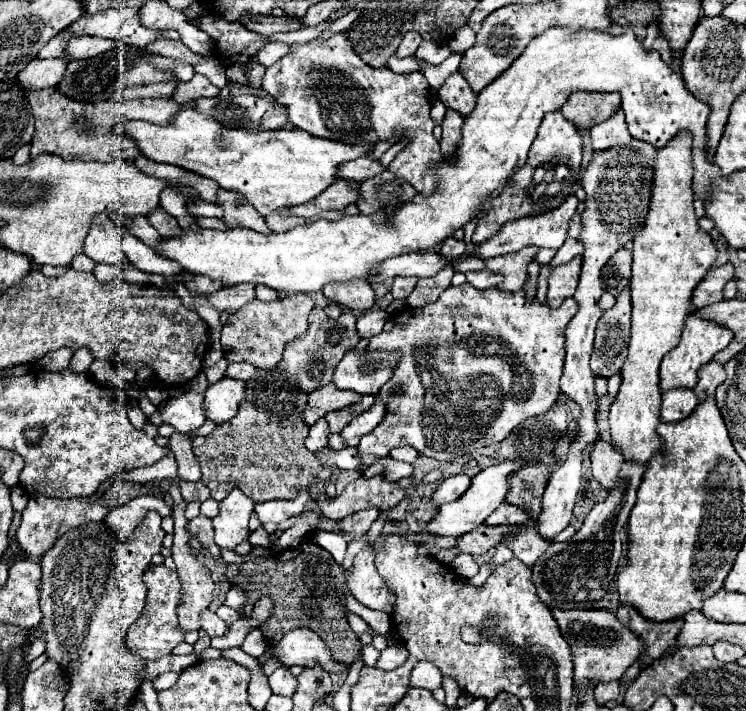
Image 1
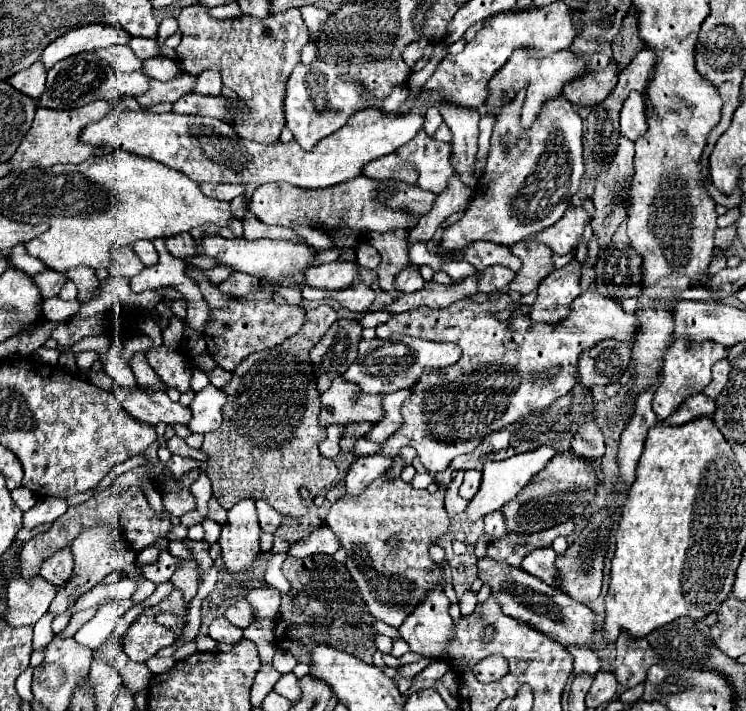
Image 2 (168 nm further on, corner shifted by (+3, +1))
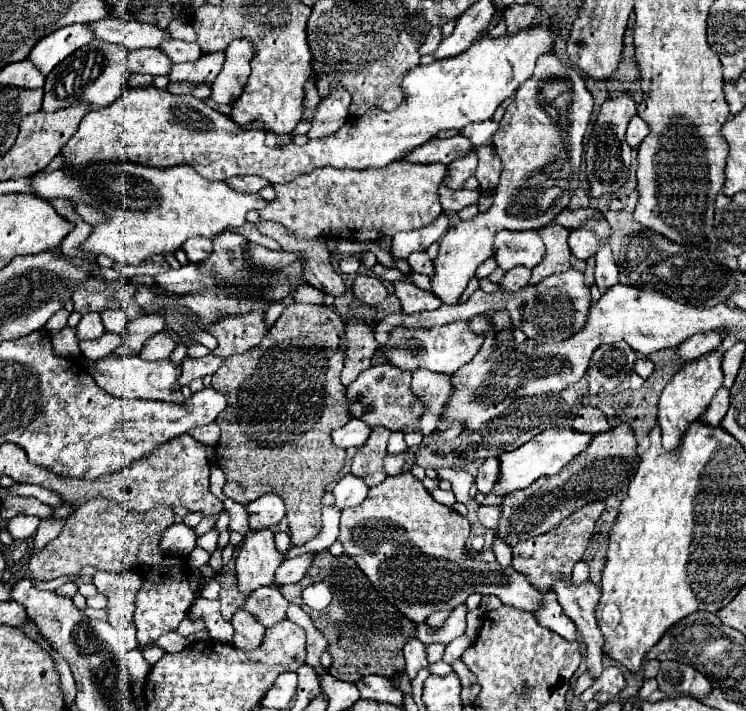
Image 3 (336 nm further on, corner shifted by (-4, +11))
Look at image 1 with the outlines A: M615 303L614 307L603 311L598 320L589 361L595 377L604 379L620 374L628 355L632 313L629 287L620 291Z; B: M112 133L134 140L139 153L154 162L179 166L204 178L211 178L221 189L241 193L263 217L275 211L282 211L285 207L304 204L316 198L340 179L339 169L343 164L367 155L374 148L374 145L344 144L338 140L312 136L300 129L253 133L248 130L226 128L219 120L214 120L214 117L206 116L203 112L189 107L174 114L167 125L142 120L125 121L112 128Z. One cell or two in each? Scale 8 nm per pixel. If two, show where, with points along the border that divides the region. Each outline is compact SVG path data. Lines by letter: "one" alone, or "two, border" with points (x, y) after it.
A: one
B: one

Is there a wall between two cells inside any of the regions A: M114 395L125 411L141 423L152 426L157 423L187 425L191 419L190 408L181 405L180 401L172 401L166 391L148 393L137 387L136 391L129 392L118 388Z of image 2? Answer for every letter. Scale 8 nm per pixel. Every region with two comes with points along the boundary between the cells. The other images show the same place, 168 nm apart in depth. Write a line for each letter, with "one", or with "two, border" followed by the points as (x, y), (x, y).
A: one

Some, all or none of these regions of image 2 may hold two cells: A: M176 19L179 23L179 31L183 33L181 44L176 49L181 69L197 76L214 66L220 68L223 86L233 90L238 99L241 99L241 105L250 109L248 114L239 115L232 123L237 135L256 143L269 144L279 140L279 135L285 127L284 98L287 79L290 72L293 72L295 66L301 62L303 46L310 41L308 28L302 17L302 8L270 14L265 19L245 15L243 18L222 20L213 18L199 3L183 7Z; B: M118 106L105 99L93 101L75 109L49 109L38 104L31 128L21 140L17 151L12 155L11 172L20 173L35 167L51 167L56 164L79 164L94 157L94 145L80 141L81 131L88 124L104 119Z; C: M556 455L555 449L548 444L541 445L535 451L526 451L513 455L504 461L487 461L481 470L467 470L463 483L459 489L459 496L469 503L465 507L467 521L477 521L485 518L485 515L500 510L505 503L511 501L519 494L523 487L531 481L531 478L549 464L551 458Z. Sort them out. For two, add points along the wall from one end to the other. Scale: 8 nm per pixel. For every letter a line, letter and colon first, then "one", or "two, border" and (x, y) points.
A: one
B: one
C: two, border (482, 471), (476, 493), (468, 501)

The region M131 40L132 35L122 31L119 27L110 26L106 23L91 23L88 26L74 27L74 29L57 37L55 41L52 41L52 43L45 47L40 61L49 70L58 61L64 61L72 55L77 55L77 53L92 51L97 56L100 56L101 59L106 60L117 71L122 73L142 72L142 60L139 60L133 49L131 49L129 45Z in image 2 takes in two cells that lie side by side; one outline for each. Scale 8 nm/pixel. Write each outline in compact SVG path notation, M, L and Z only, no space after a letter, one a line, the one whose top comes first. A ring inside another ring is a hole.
M91 23L88 26L74 27L67 33L49 43L41 55L40 61L48 70L58 61L64 61L77 53L88 52L113 45L127 45L132 35L119 27L106 23Z
M129 44L96 49L94 53L122 73L142 72L142 60L139 60Z

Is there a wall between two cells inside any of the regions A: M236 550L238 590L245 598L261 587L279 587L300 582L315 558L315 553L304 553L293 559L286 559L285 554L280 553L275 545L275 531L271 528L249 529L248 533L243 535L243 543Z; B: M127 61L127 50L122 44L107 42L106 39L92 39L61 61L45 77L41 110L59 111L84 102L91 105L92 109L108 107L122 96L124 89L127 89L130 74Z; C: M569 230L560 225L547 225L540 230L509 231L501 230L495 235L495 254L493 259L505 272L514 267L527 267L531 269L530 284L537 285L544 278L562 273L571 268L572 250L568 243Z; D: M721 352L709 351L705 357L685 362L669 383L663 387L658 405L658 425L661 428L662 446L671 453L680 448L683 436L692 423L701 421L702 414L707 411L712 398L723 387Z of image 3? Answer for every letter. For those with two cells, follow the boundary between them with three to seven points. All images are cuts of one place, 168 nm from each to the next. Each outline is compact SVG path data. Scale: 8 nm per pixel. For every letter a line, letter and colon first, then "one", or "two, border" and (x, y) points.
A: two, border (285, 558), (274, 573), (274, 579), (278, 586)
B: one
C: two, border (538, 230), (537, 233), (545, 246), (546, 254), (531, 270)
D: one

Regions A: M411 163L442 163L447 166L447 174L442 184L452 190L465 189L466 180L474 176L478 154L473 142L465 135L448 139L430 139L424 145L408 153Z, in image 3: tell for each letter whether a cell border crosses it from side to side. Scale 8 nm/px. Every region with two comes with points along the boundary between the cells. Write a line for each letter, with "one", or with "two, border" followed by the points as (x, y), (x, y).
A: two, border (474, 150), (470, 150), (446, 165)

